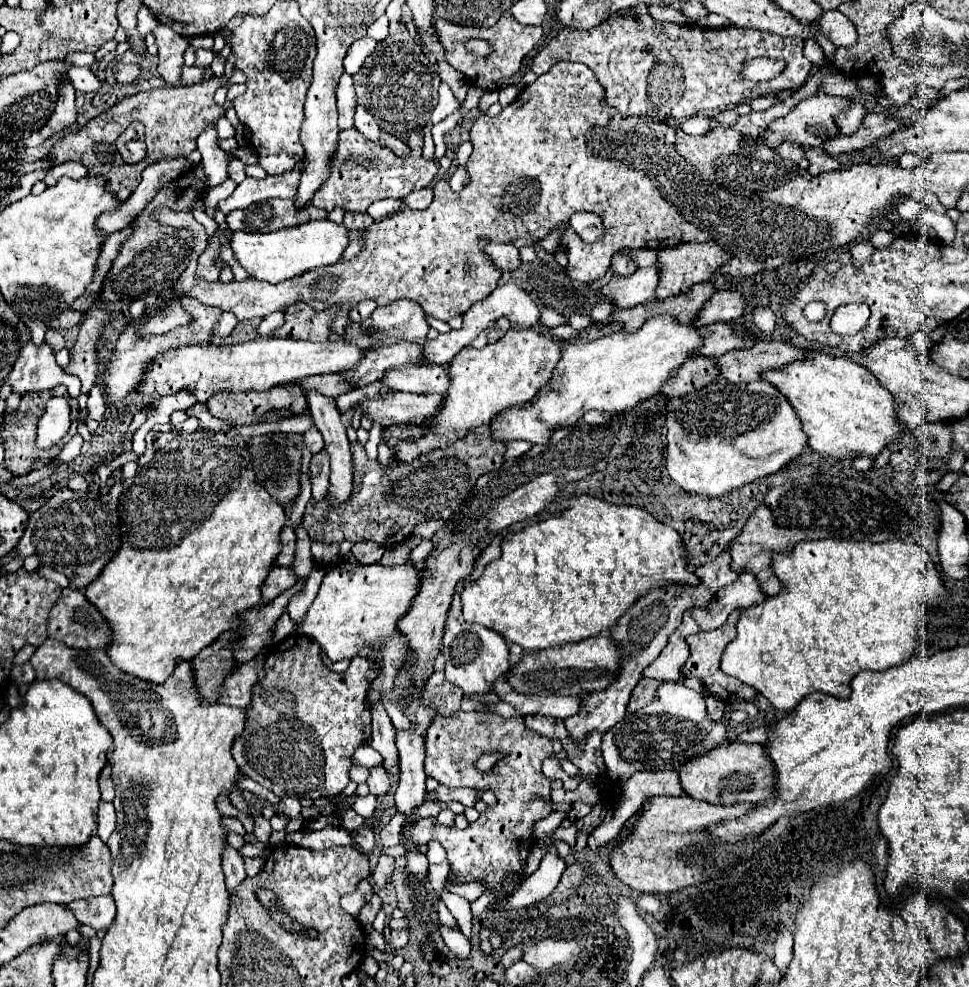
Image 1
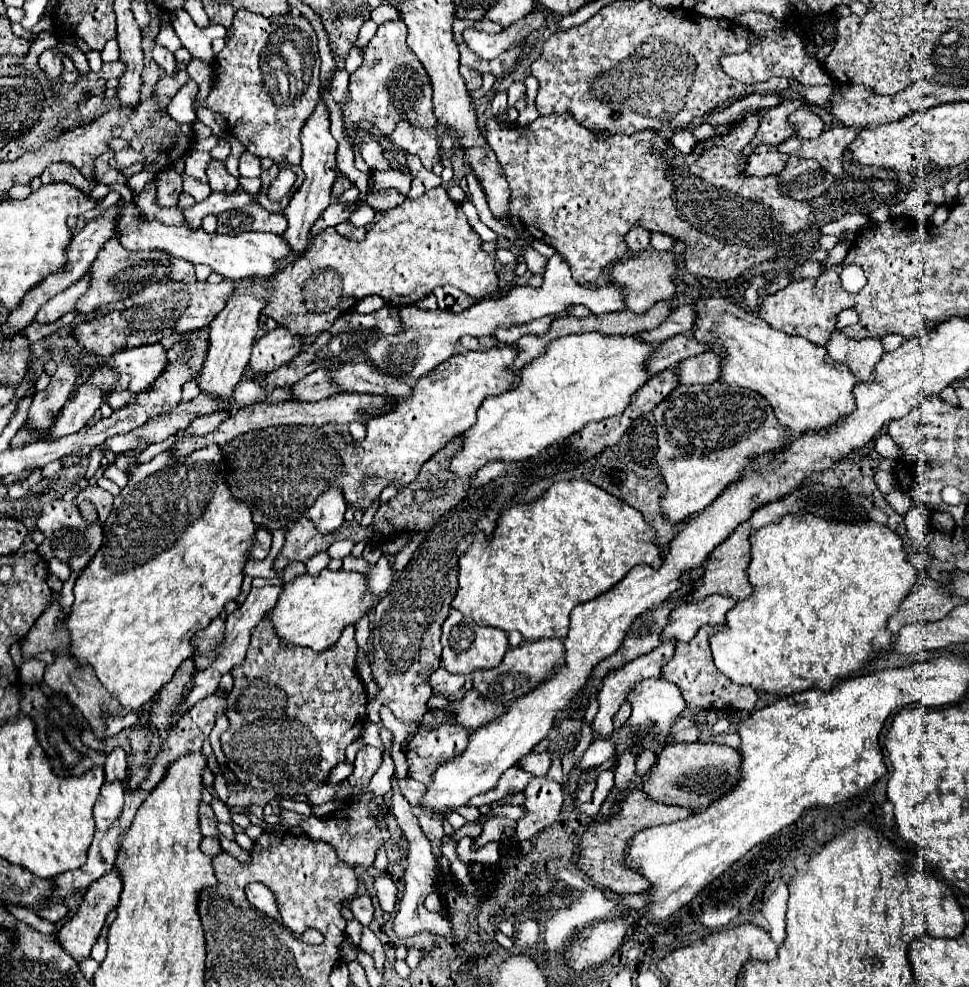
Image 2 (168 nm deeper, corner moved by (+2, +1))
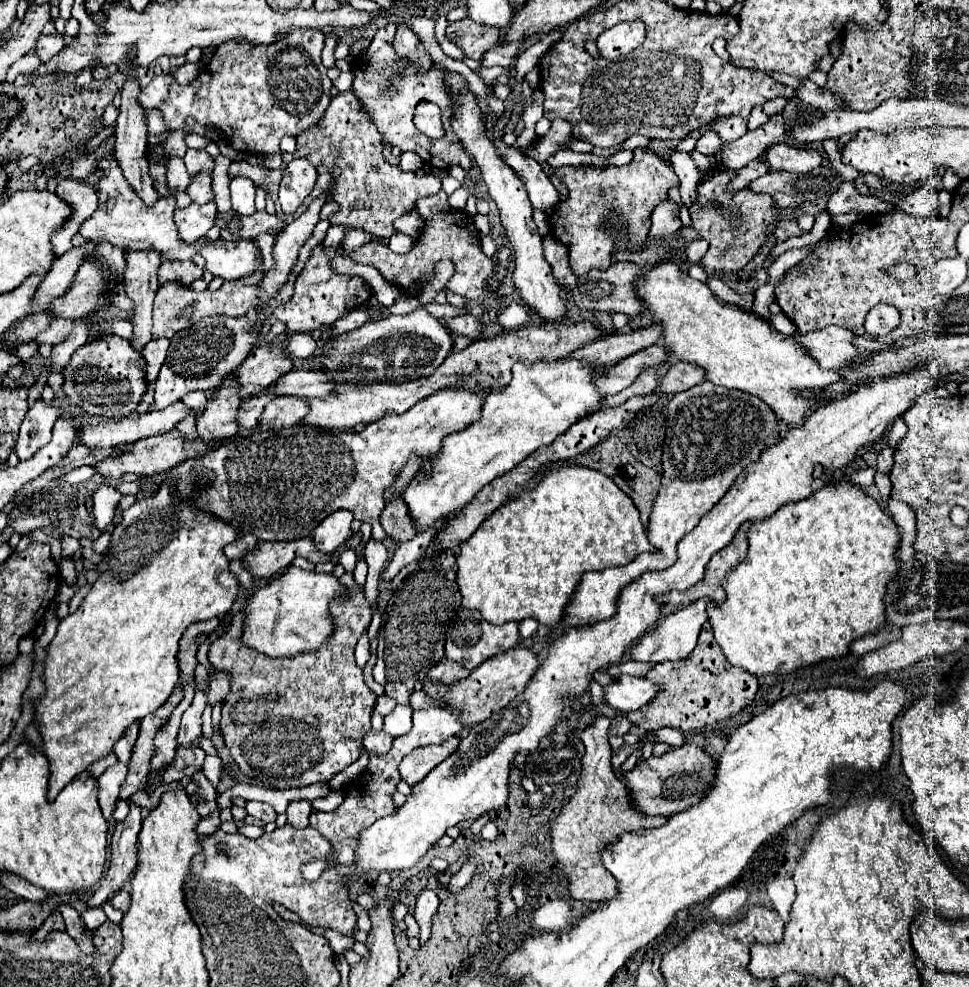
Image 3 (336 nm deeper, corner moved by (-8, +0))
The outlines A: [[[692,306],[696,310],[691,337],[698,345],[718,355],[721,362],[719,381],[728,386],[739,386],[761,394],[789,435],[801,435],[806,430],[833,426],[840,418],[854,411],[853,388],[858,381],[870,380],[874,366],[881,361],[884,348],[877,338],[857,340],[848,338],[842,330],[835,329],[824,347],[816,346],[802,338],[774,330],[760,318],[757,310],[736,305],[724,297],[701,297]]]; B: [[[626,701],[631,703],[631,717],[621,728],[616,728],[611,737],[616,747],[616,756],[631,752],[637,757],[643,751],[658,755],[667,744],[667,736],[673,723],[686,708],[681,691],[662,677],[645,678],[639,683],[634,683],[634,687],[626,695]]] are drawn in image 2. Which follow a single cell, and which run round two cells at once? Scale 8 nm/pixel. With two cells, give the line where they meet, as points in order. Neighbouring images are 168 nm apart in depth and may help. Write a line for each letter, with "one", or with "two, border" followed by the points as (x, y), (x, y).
A: two, border (824, 347), (825, 354), (832, 361), (839, 361), (844, 364), (858, 380)
B: one

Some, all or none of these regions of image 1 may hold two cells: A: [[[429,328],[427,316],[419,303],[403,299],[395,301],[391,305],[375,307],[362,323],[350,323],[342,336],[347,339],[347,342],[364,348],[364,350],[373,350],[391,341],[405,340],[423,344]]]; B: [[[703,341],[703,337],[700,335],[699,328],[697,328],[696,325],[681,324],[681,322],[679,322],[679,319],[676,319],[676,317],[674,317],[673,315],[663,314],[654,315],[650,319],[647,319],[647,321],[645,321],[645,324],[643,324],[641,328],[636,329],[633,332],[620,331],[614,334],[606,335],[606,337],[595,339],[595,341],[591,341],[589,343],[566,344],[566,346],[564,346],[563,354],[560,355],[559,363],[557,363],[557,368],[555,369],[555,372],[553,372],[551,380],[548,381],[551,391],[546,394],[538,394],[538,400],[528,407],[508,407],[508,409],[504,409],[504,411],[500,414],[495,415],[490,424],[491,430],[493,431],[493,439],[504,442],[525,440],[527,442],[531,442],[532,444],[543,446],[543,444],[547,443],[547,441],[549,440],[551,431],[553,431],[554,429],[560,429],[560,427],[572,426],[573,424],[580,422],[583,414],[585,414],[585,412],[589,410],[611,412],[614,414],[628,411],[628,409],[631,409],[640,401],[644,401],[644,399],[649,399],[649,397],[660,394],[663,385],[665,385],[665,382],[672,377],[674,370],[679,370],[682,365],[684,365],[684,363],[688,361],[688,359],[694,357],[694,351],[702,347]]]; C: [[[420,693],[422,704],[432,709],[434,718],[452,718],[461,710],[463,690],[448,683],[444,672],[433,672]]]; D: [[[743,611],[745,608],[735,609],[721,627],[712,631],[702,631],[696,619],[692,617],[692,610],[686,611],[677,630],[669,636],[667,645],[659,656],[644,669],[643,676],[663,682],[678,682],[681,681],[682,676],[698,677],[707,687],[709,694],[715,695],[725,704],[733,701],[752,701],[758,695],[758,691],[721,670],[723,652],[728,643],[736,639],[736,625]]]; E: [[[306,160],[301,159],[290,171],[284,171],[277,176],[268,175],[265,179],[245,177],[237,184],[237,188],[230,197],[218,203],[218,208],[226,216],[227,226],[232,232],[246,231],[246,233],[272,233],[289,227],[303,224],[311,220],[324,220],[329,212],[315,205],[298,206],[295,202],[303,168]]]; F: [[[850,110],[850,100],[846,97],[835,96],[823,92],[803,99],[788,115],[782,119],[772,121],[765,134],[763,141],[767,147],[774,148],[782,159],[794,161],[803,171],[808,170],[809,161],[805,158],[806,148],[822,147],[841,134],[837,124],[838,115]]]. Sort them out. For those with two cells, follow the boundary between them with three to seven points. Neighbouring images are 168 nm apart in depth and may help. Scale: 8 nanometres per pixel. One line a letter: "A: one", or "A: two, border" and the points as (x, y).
A: one
B: one
C: one
D: two, border (701, 631), (689, 634), (685, 638), (689, 648), (689, 656), (682, 666), (682, 675)
E: two, border (294, 200), (292, 198), (275, 196), (254, 202), (244, 208), (232, 210), (227, 215)
F: two, border (774, 148), (784, 141), (797, 142), (805, 148)

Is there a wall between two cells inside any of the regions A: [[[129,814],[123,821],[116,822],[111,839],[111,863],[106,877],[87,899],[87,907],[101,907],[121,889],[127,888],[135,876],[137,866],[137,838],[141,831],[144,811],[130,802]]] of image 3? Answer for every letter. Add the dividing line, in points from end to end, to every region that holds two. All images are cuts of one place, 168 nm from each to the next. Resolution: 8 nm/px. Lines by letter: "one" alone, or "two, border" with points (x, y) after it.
A: one

